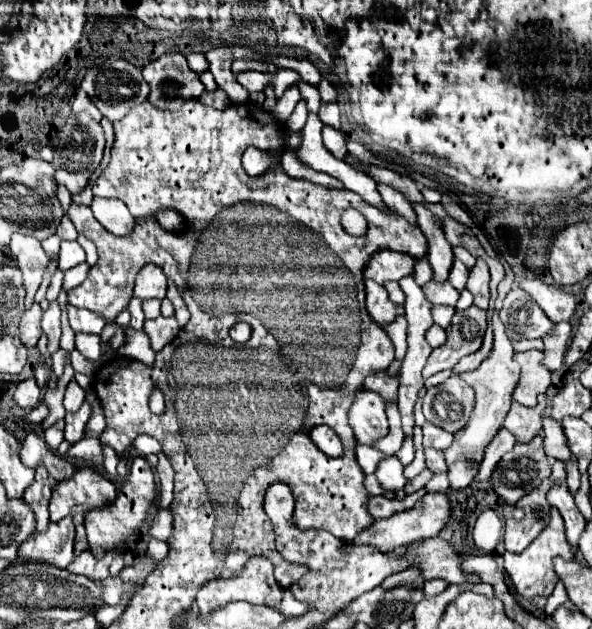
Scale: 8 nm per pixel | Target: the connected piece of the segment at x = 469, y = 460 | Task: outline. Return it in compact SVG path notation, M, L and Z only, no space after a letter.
M493 317L493 329L495 329L495 343L493 343L491 357L487 361L483 361L483 365L477 371L461 373L461 379L467 381L475 389L477 403L475 403L469 423L459 433L455 433L453 445L445 449L445 459L447 459L447 467L449 467L447 475L449 475L449 483L453 489L465 489L475 479L479 465L483 461L485 447L497 435L497 431L503 425L505 415L511 409L511 401L513 401L511 393L513 393L513 387L517 385L519 367L513 361L513 347L511 347L509 337L505 335L505 327L499 321L499 317Z

